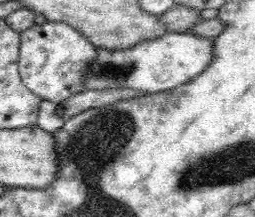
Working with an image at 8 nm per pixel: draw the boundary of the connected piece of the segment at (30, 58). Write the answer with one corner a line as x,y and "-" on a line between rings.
45,22
21,32
19,46
19,73
25,86
39,98
47,98
59,105
65,98
84,90
81,71
96,57
96,47
71,26

